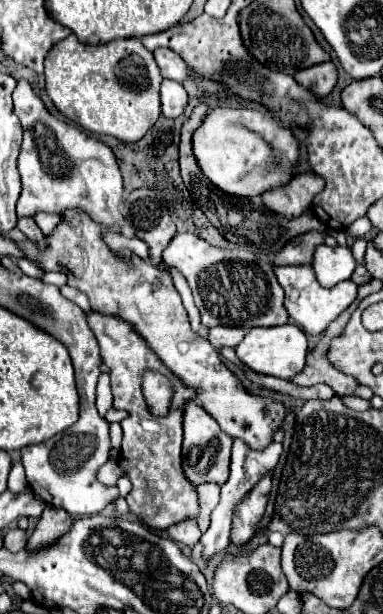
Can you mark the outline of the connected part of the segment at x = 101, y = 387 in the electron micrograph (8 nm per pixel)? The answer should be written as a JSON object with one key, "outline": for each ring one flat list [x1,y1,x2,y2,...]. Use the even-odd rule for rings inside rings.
{"outline":[[106,374,100,376,98,380,98,400,96,400,96,406,98,406,99,414,102,417,106,412,112,408,112,394,110,394,110,378]]}

